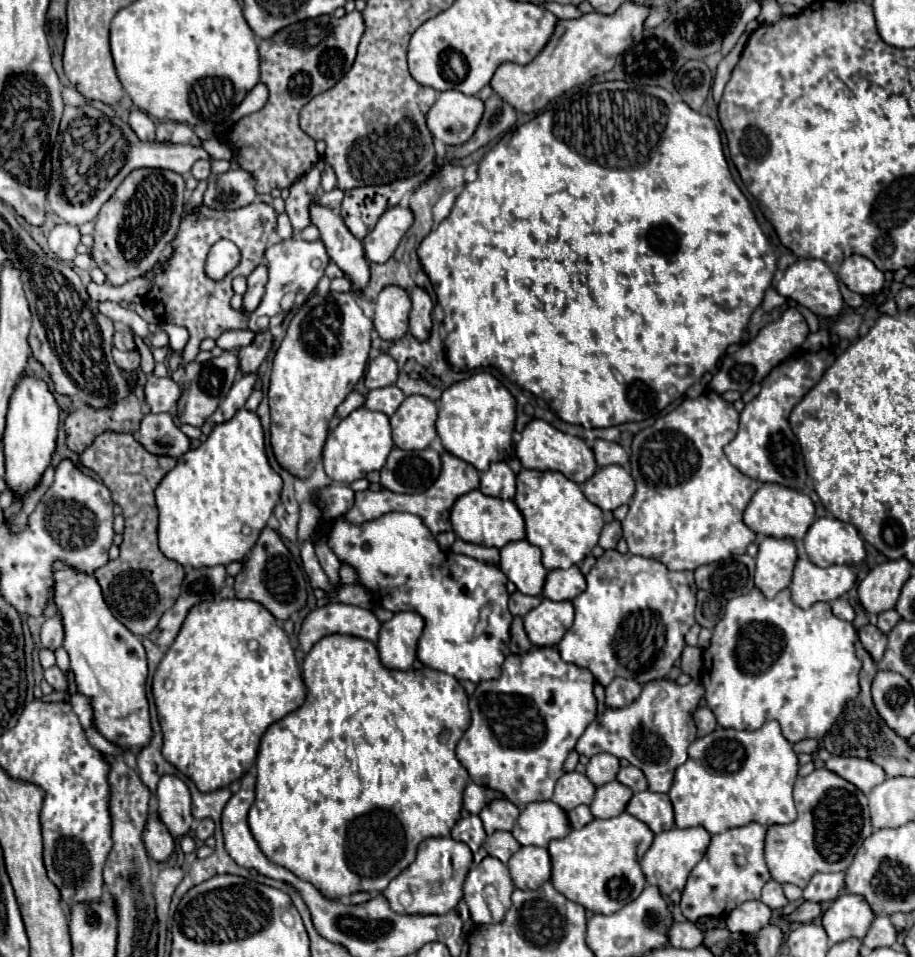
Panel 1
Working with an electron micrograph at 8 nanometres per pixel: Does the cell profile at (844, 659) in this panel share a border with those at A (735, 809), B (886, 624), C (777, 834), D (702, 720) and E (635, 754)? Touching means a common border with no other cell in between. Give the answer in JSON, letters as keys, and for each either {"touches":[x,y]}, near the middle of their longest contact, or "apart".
{"A":{"touches":[759,728]},"B":"apart","C":"apart","D":{"touches":[713,714]},"E":{"touches":[703,687]}}

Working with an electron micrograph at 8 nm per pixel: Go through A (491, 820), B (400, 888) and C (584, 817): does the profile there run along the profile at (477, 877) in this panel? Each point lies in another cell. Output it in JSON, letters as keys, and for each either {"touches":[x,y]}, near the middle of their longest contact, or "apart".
{"A":"apart","B":{"touches":[463,883]},"C":"apart"}

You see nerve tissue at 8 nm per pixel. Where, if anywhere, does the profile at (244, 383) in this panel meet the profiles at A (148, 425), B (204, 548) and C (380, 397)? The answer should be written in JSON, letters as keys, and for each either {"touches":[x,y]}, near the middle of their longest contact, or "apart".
{"A":"apart","B":{"touches":[229,419]},"C":"apart"}

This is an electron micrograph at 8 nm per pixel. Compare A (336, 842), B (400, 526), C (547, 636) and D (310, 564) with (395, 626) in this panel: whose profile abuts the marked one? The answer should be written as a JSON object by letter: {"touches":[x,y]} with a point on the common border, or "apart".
{"A":{"touches":[383,664]},"B":{"touches":[422,628]},"C":"apart","D":"apart"}

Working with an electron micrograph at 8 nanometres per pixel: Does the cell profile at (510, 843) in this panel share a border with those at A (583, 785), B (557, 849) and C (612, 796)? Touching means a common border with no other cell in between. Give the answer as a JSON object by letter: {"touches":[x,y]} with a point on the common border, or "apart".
{"A":"apart","B":"apart","C":"apart"}

